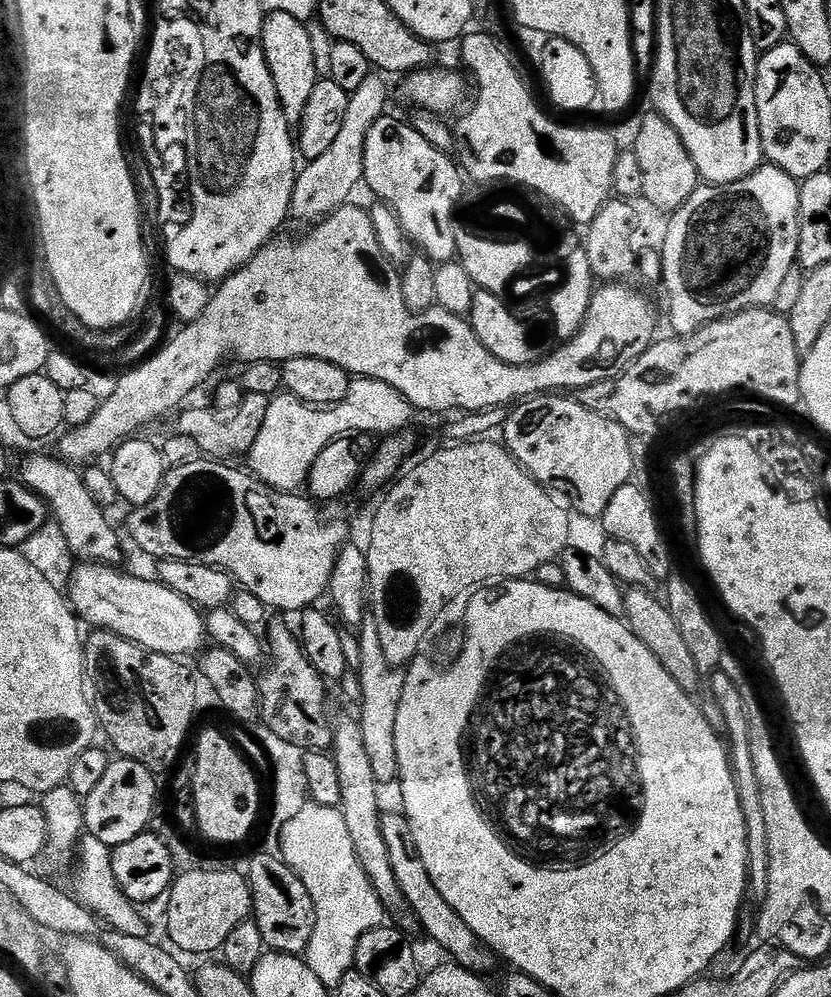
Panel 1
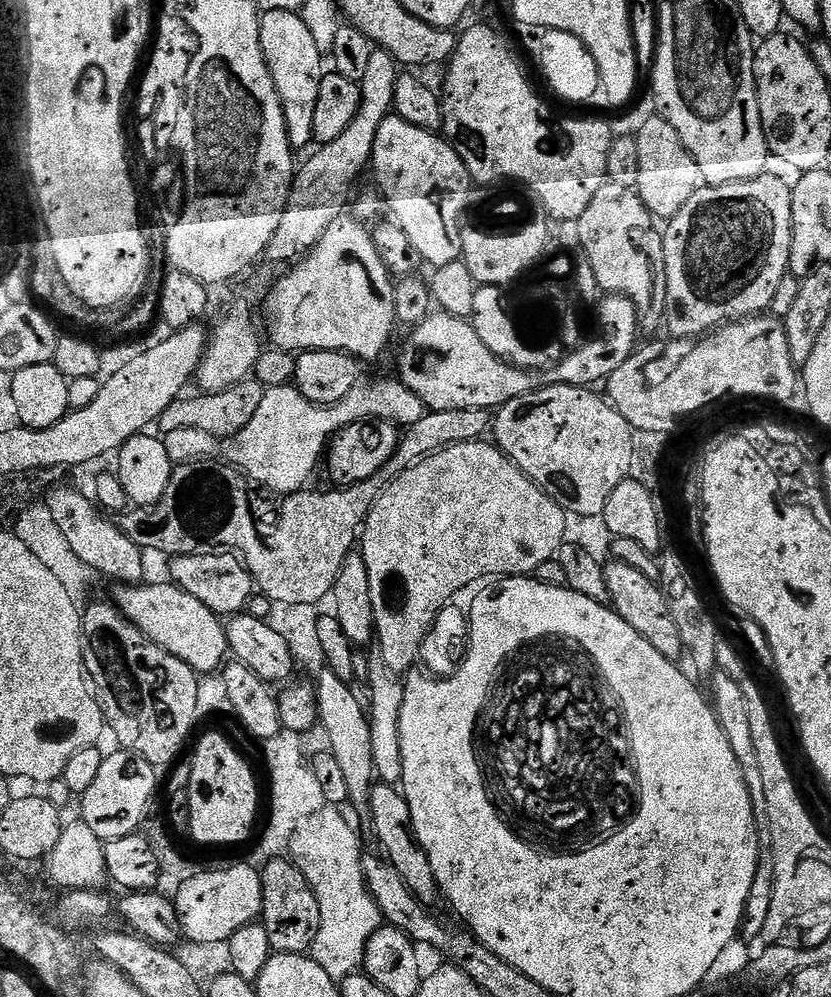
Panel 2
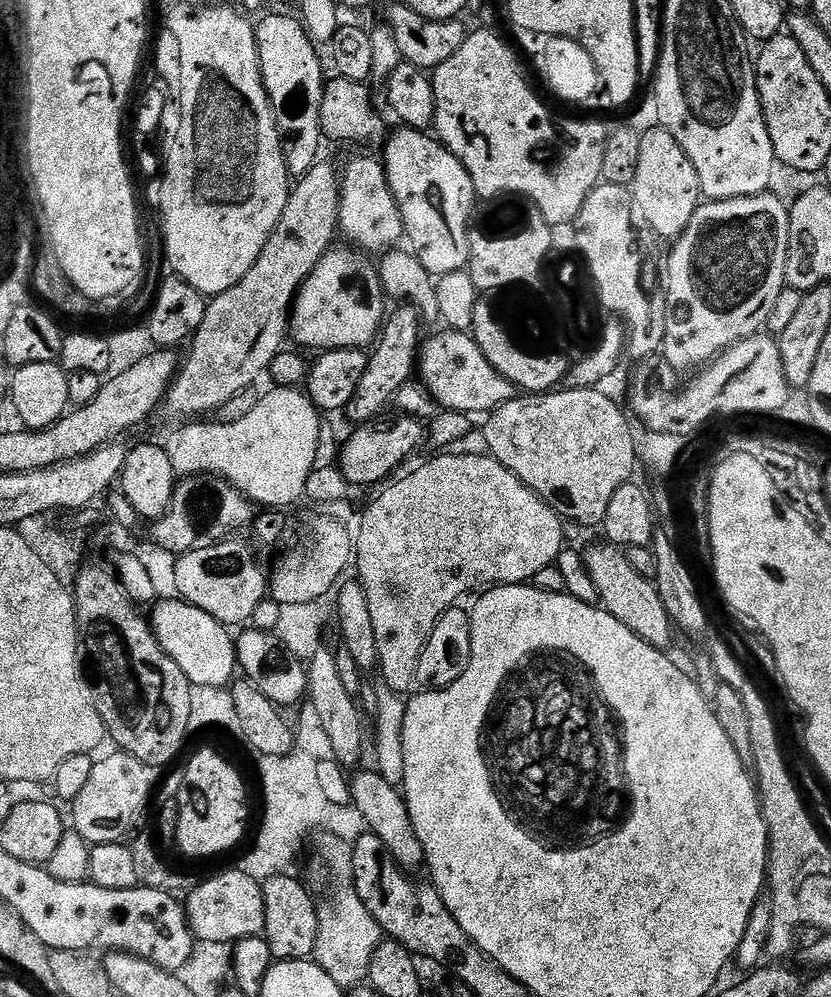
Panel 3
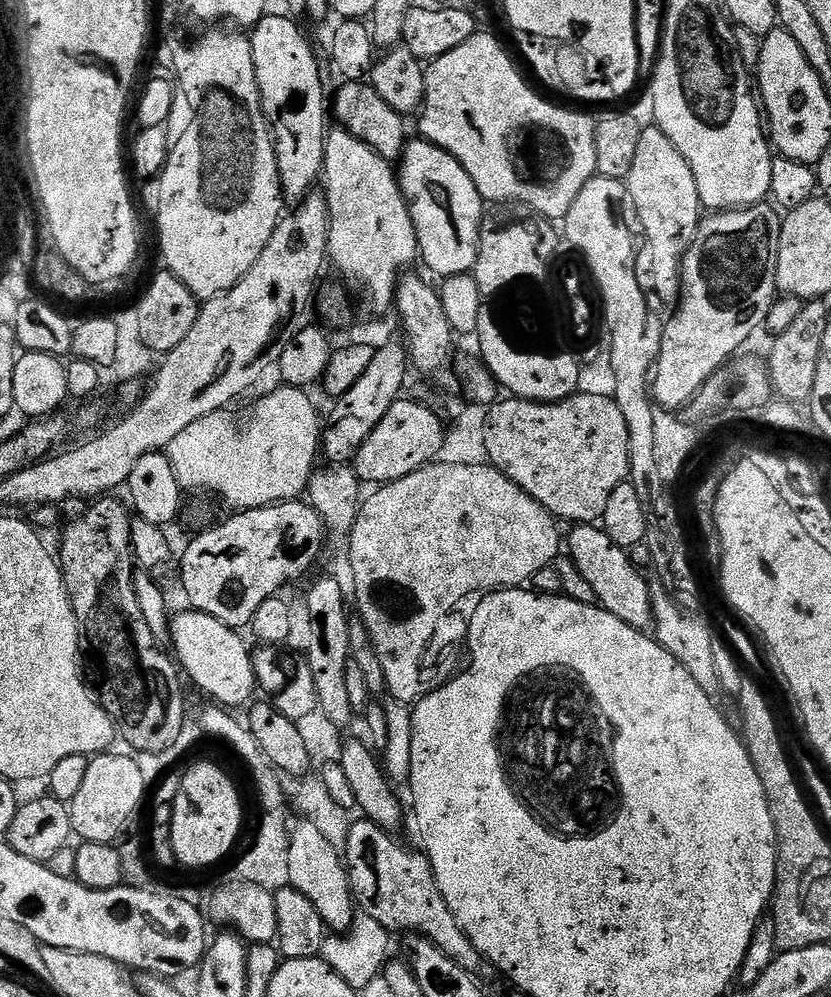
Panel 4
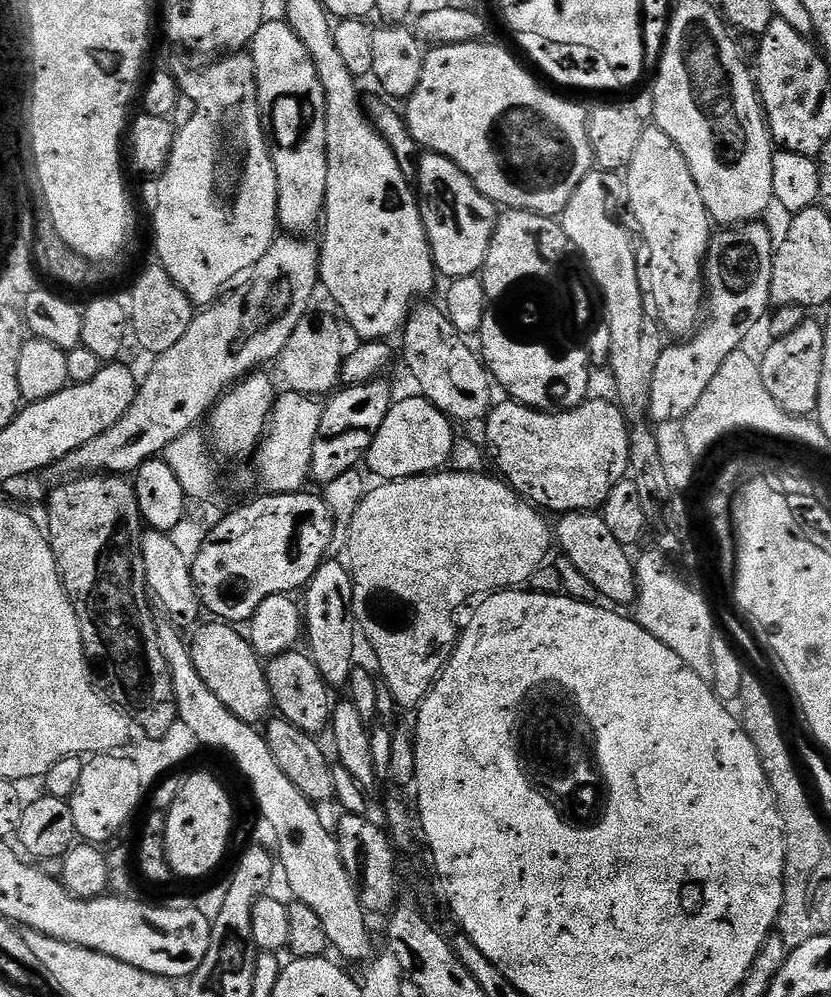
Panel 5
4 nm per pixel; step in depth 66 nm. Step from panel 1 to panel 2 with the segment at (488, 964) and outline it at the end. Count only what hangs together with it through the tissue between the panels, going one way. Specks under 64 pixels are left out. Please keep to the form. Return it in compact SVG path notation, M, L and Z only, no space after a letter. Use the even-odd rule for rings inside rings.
M388 786L373 787L366 805L368 816L372 819L372 832L376 835L377 842L384 847L383 855L387 863L392 865L392 869L402 878L404 885L414 893L421 904L432 906L432 903L438 900L434 870L430 870L430 860L426 858L416 841L416 835L412 832L410 806L405 802L403 795L396 793L395 796L392 792L395 791Z

